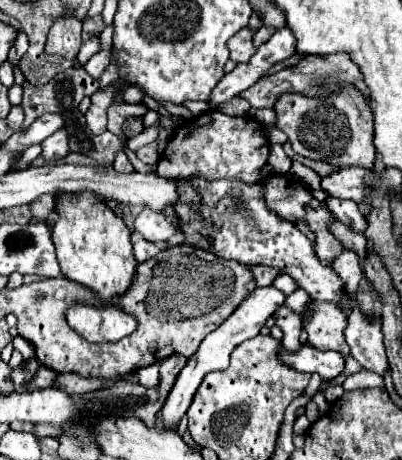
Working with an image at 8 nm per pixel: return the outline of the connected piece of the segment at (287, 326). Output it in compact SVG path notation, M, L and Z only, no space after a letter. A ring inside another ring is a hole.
M280 305L272 317L276 325L284 331L284 339L282 339L284 347L290 351L296 351L300 347L300 331L302 331L298 313L294 313L288 305Z

